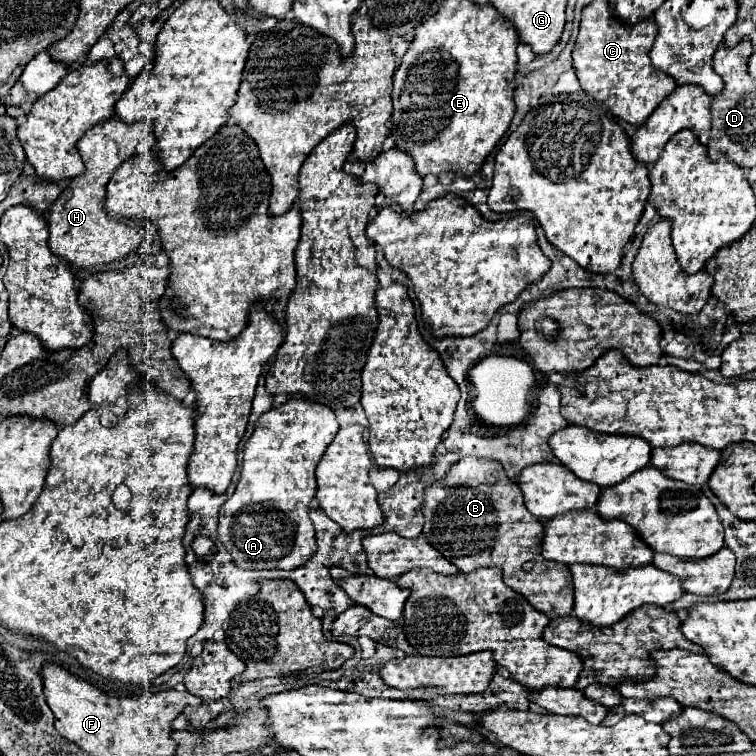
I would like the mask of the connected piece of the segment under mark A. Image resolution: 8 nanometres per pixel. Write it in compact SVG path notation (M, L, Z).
M290 398L278 408L268 410L260 416L260 424L256 426L250 440L244 444L244 462L240 480L236 484L236 492L224 502L220 508L220 524L218 524L218 540L232 554L232 560L238 568L244 570L260 570L260 568L280 568L294 570L306 560L310 560L316 552L314 524L308 518L308 504L316 494L316 476L314 470L326 452L328 444L334 440L338 432L338 420L334 410L308 402L306 398Z

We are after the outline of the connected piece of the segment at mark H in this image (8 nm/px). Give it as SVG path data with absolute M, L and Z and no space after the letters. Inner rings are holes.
M116 116L90 128L78 142L78 152L84 160L86 172L72 178L70 184L62 190L58 200L50 208L48 216L48 246L50 250L64 260L72 270L84 270L92 266L110 264L126 258L142 240L148 240L156 234L156 226L150 222L118 222L108 218L104 212L106 184L112 178L114 170L120 168L126 160L134 156L136 144L144 134L152 132L152 122L124 124Z

